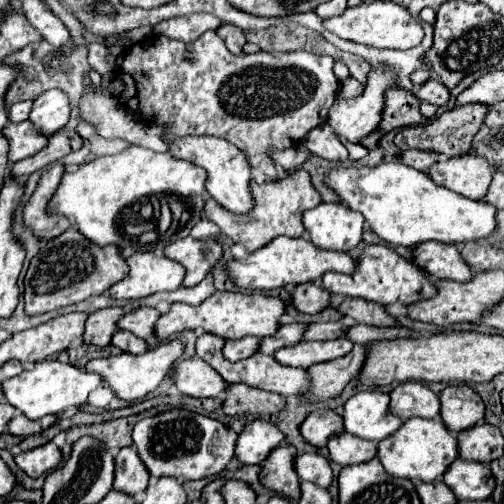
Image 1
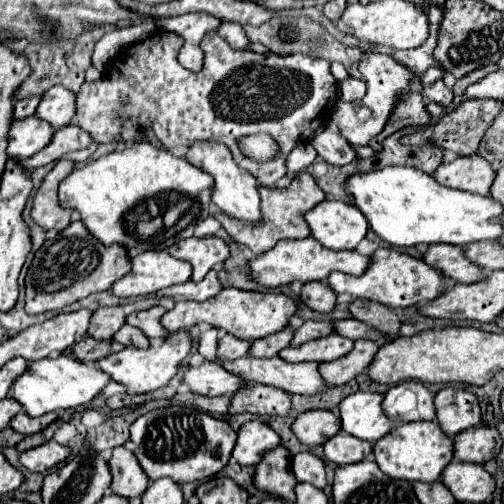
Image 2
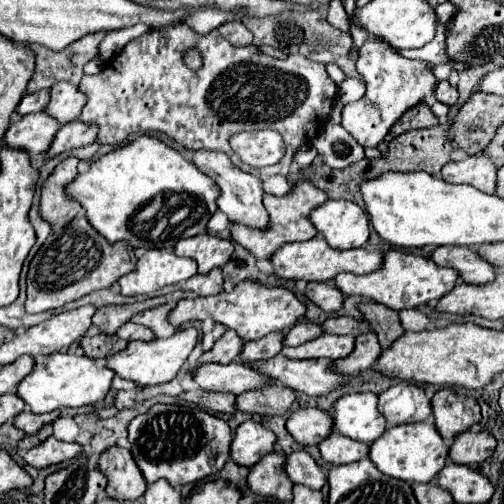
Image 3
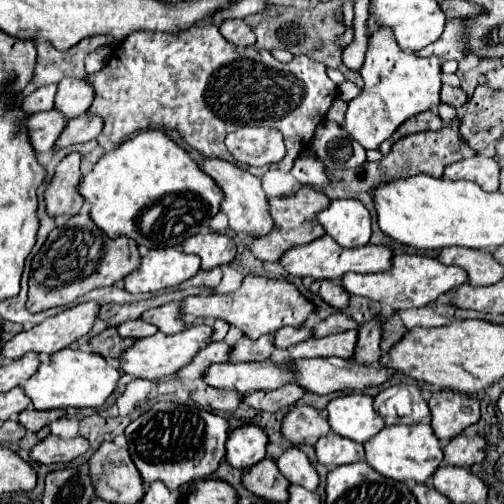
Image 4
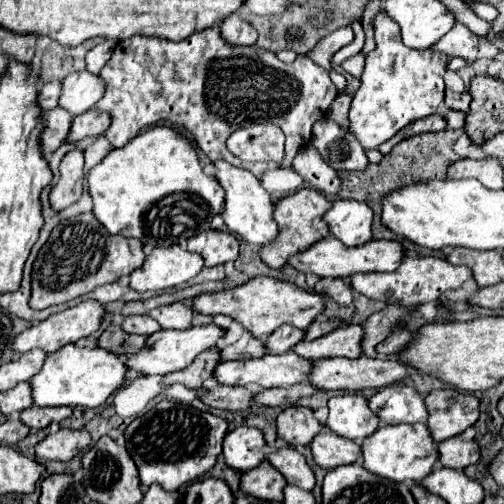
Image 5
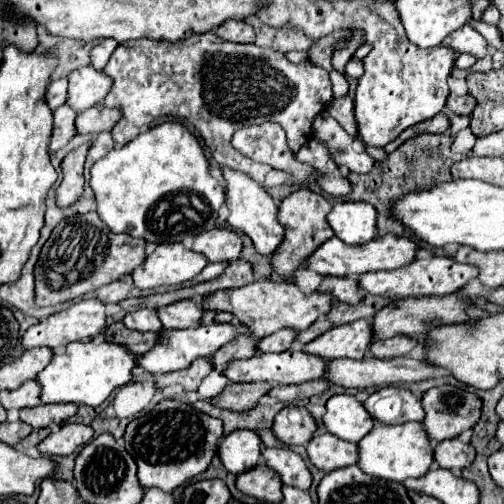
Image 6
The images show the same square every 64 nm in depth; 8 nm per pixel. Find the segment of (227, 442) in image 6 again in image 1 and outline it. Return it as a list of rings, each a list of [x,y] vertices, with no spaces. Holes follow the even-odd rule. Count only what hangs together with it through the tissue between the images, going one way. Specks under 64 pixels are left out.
[[[266,420],[250,422],[238,436],[236,444],[236,458],[242,464],[262,464],[268,454],[280,446],[284,434]]]

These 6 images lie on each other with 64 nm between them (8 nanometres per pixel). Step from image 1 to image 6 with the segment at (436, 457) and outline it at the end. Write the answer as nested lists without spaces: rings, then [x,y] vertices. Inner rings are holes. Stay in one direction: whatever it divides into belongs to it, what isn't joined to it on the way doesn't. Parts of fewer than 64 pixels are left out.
[[[376,422],[372,432],[368,432],[358,442],[358,452],[360,452],[358,466],[366,474],[384,478],[384,480],[392,480],[392,482],[420,478],[430,470],[430,466],[434,462],[430,438],[420,422],[408,422],[408,424],[400,424],[400,426],[384,426],[384,424]]]

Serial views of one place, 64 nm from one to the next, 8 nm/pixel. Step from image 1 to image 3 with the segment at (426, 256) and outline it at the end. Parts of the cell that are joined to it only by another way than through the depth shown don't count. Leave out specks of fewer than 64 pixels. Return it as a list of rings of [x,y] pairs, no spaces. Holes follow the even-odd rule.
[[[464,246],[436,248],[430,260],[436,262],[438,266],[454,268],[460,280],[466,284],[488,284],[496,276],[494,268],[486,260],[482,260],[472,248],[464,248]]]

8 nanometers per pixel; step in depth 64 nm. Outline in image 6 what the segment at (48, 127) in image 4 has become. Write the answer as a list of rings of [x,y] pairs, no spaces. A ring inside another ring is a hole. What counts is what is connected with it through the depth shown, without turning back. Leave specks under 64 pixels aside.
[[[64,104],[56,108],[52,114],[54,114],[54,128],[52,128],[52,140],[50,140],[48,150],[56,152],[62,146],[66,146],[68,140],[76,134],[76,126],[74,126],[76,112]]]

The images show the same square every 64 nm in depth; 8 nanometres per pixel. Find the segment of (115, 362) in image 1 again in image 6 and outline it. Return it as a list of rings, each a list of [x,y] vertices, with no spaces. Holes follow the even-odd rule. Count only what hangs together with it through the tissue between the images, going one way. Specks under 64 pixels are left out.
[[[200,324],[196,328],[186,328],[186,330],[164,330],[164,332],[160,332],[160,340],[156,342],[156,348],[148,350],[144,356],[136,356],[136,364],[142,366],[150,374],[164,374],[164,372],[184,370],[196,358],[212,356],[220,346],[228,344],[238,334],[240,334],[240,330],[234,328],[232,324],[210,324],[210,326]]]

